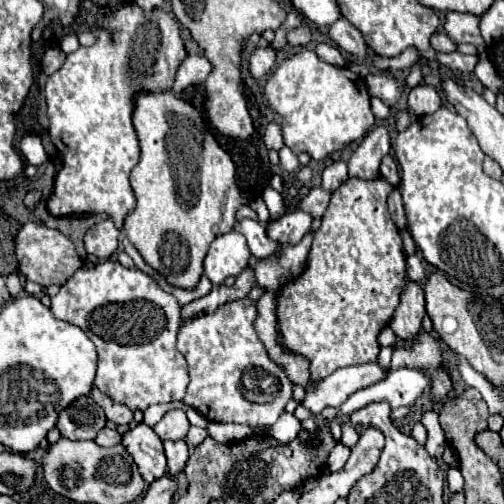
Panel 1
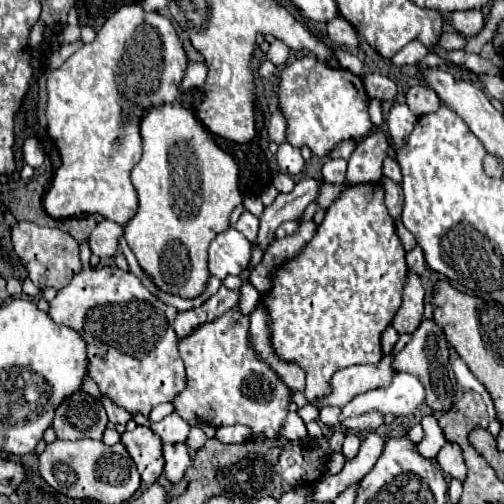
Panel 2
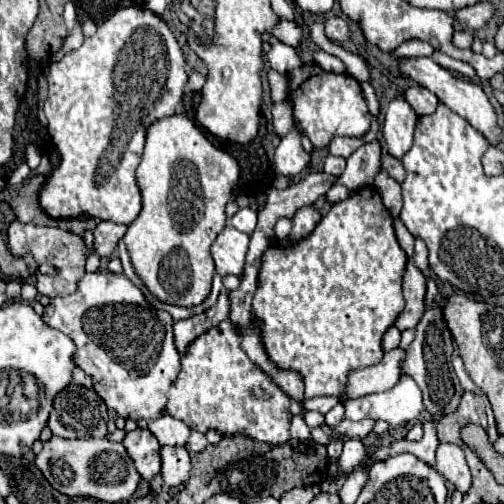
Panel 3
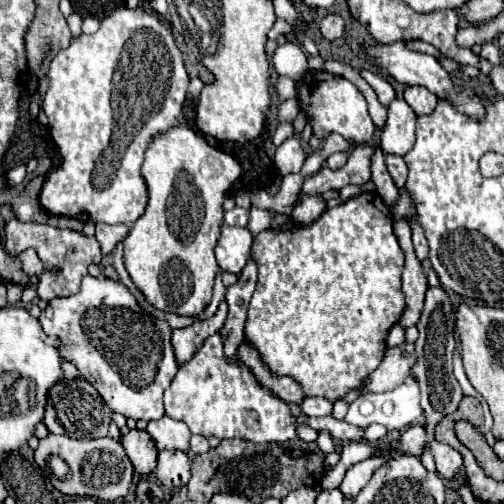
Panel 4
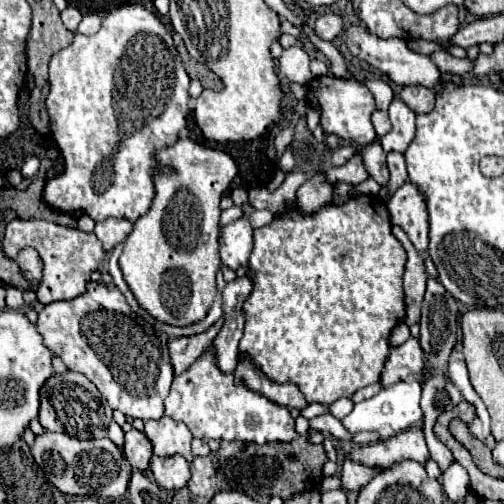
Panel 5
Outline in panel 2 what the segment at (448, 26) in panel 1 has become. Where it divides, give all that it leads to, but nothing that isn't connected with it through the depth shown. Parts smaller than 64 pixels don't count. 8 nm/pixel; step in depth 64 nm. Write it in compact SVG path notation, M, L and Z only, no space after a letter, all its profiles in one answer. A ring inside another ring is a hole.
M464 10L464 12L452 12L452 24L454 28L466 36L472 38L484 28L484 10Z

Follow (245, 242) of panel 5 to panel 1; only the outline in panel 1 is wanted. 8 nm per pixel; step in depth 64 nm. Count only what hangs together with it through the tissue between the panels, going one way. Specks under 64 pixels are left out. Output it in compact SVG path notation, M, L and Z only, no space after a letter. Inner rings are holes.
M226 232L216 236L210 244L208 256L204 260L204 274L214 286L224 284L228 276L238 276L250 262L250 252L244 236L240 232Z

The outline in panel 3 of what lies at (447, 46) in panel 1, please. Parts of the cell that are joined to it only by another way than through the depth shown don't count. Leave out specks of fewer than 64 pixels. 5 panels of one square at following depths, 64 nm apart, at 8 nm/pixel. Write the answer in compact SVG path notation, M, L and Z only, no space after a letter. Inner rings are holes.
M460 28L454 32L454 46L458 46L458 48L470 48L472 42L474 42L472 32L468 32L468 30L460 30Z

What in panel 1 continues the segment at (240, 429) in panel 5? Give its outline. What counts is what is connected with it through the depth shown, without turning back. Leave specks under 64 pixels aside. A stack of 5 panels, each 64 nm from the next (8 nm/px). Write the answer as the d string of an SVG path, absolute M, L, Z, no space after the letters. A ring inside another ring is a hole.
M248 298L220 306L214 314L186 320L178 332L178 350L188 362L190 384L184 404L210 422L236 422L270 428L292 398L292 382L274 364L254 330L256 304Z

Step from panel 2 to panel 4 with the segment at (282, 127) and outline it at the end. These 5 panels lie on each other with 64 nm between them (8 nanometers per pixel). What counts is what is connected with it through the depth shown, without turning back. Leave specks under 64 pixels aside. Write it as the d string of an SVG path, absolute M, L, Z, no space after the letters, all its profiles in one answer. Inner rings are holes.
M286 100L280 110L278 110L278 116L280 116L280 122L292 122L300 112L300 104L298 100Z

